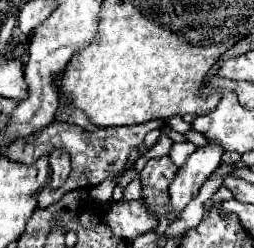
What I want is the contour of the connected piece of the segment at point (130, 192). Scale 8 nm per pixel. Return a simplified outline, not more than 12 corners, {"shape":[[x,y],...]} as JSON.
{"shape":[[135,176],[123,192],[123,198],[133,200],[143,192],[139,176]]}

